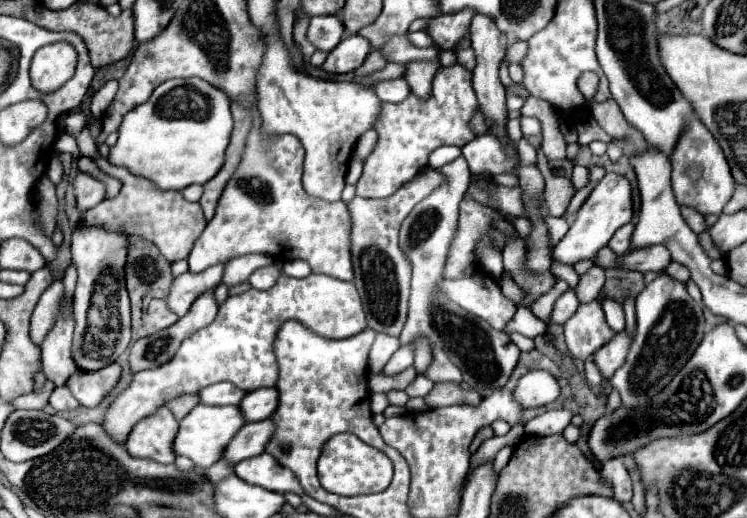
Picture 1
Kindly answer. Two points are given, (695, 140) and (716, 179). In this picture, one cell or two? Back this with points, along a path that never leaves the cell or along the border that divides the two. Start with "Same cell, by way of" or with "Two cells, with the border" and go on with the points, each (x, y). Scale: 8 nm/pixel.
Same cell, by way of (716, 170)

